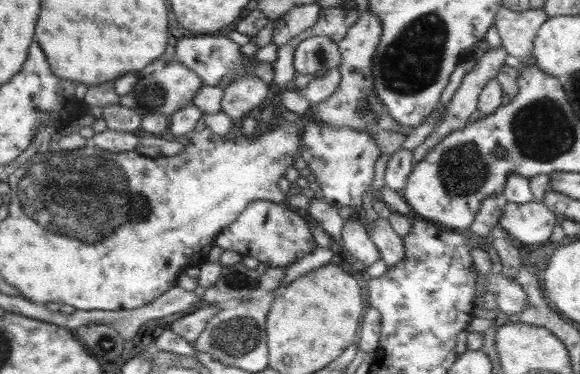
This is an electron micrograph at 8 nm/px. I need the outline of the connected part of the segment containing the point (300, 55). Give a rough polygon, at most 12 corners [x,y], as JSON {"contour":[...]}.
{"contour":[[319,35],[299,43],[294,68],[308,76],[339,68],[338,43]]}

